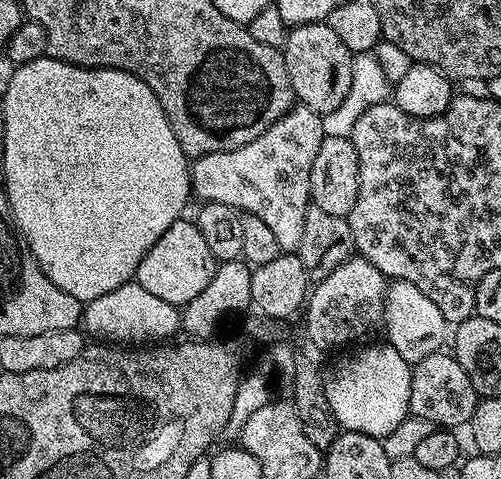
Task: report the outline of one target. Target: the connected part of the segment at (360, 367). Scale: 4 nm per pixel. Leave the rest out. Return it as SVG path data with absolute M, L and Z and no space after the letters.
M388 343L369 345L366 349L359 350L354 357L339 362L330 373L328 370L325 377L327 403L331 403L331 411L335 411L338 426L351 433L362 433L378 439L391 435L391 431L395 431L395 427L399 427L399 423L403 423L403 419L410 416L412 374L411 362L403 359L403 355L399 355L399 351L395 351L395 347Z

